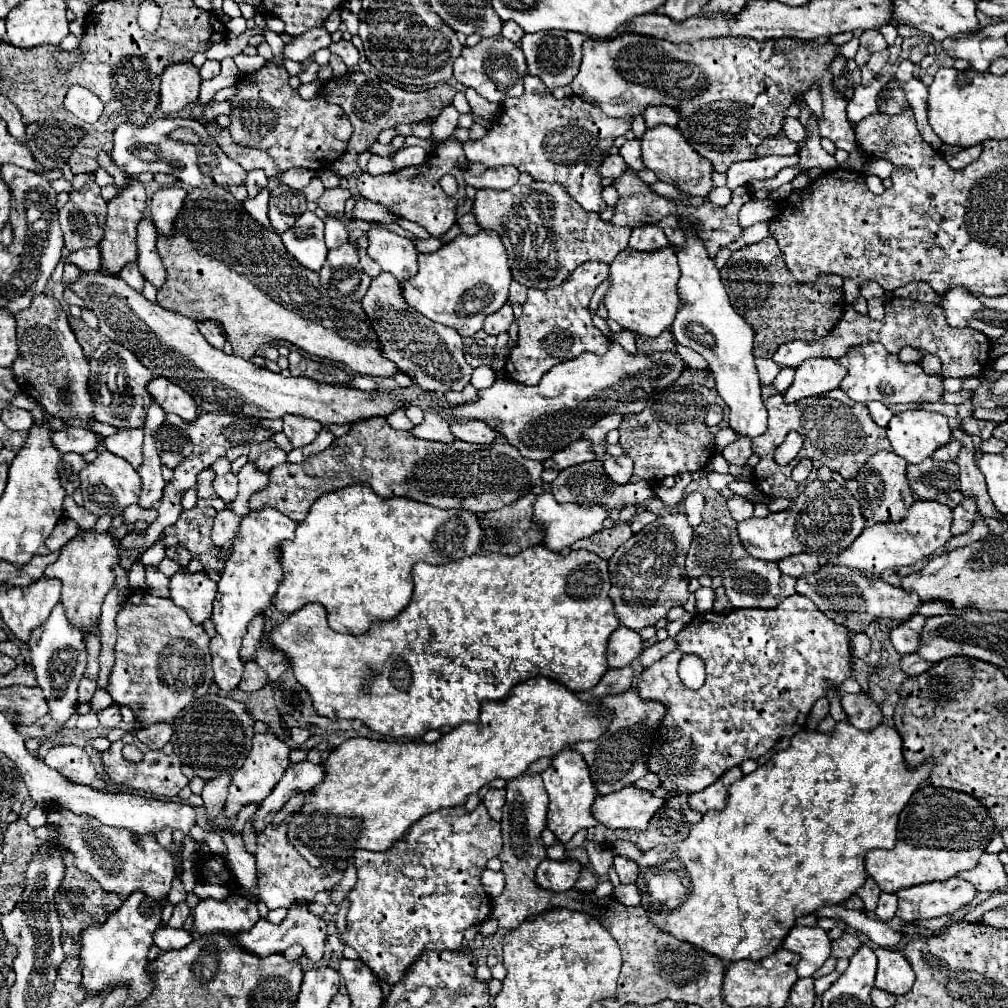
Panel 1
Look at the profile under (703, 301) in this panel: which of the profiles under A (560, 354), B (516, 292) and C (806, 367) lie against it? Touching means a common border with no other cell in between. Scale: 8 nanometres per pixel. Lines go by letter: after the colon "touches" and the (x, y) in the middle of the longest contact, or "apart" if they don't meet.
A: apart
B: apart
C: apart

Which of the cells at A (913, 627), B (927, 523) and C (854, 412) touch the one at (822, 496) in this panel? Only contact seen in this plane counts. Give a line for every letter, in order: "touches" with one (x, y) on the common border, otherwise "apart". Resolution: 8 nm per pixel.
A: apart
B: touches (848, 547)
C: touches (800, 493)

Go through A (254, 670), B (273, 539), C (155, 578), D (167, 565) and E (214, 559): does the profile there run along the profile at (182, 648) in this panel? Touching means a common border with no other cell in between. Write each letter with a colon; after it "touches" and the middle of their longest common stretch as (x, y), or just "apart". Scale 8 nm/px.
A: apart
B: touches (211, 662)
C: touches (155, 594)
D: apart
E: apart

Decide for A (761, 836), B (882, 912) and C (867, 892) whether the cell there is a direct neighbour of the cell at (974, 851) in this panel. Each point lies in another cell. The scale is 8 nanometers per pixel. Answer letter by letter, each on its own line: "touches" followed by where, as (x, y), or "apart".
A: touches (896, 831)
B: touches (888, 891)
C: touches (875, 883)

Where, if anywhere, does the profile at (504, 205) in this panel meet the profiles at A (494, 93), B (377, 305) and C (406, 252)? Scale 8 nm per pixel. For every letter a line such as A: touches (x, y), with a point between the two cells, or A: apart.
A: apart
B: apart
C: apart

